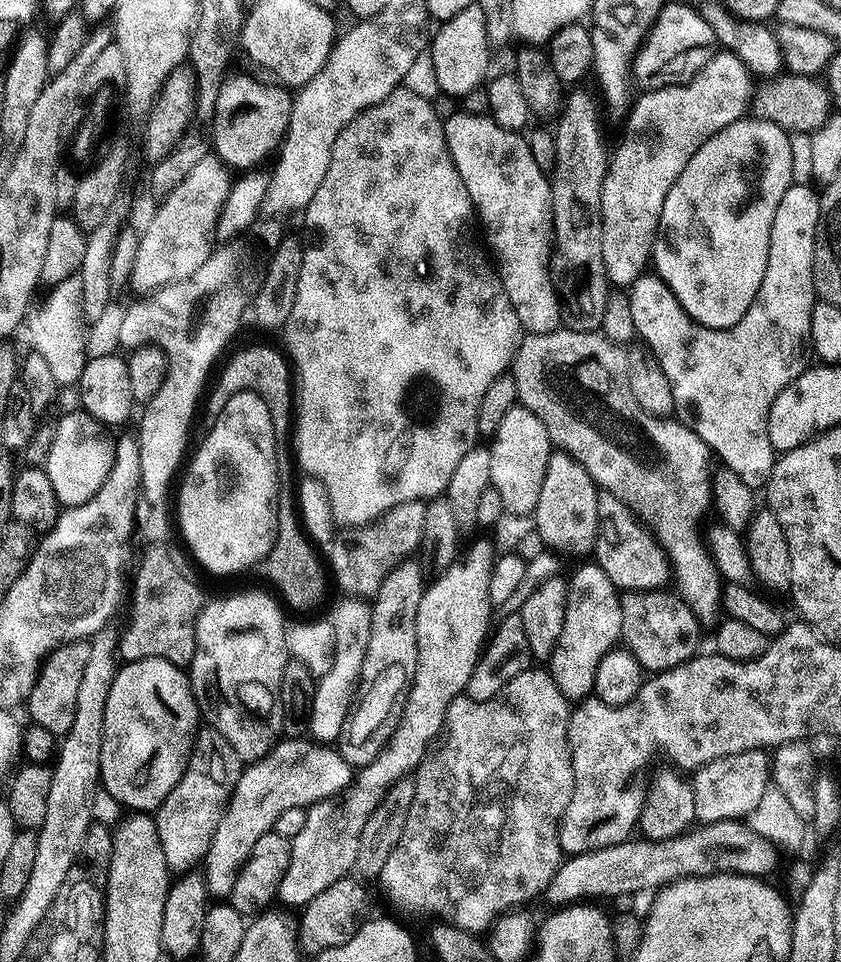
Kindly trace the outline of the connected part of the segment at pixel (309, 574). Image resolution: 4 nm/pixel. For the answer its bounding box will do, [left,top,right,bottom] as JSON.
[262,495,326,614]

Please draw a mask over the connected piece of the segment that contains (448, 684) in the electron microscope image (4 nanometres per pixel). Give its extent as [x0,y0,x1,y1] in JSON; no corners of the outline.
[279,540,494,904]

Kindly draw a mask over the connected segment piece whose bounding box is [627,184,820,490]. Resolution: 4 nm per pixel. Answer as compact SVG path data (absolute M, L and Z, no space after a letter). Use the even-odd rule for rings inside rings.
M791 184L786 190L786 194L782 194L782 202L778 202L778 210L774 210L774 226L770 226L770 250L766 258L766 274L762 274L762 286L758 286L758 294L754 298L750 310L746 310L746 314L742 314L742 318L737 324L729 328L707 328L699 324L697 320L692 320L690 314L686 314L686 310L678 302L678 298L674 298L674 294L666 286L666 282L655 274L638 277L627 289L630 315L634 318L637 337L642 341L643 346L652 353L653 358L660 364L662 372L669 379L670 390L673 391L675 419L679 420L681 424L685 424L690 430L694 430L694 434L698 434L698 438L702 438L702 442L706 442L713 457L723 467L734 470L734 474L738 474L738 478L742 478L742 482L746 482L746 486L750 486L753 490L763 489L767 485L768 475L772 473L772 466L776 462L777 453L773 452L770 446L770 434L768 433L770 406L774 406L774 398L778 398L778 394L786 386L790 386L790 382L794 382L794 378L798 378L806 371L804 359L810 356L810 314L812 307L818 303L816 287L812 281L812 267L814 266L814 242L816 241L819 217L820 192L812 184Z

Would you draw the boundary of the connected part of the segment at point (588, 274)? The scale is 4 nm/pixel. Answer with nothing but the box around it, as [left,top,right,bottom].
[550,90,610,332]

